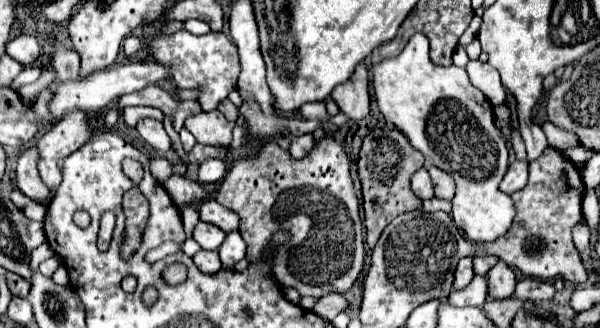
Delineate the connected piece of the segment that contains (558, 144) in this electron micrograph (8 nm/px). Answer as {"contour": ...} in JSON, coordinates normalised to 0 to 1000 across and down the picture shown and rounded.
{"contour":[[[918,369],[905,375],[905,399],[912,405],[915,442],[918,442],[922,454],[942,460],[945,448],[958,448],[958,442],[965,442],[965,424],[962,424],[955,405],[948,405],[948,399],[942,399],[942,393],[932,393],[928,381],[918,381]]]}

